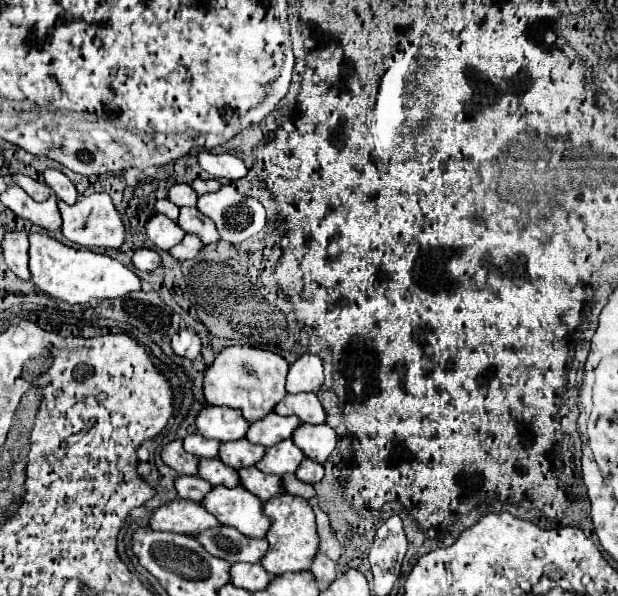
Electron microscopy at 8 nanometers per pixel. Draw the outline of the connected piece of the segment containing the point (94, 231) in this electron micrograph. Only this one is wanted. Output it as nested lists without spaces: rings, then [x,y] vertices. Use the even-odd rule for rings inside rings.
[[[91,193],[79,197],[75,205],[65,205],[59,201],[59,211],[63,217],[63,235],[71,243],[77,243],[81,247],[105,247],[105,249],[119,249],[125,241],[125,223],[121,221],[121,215],[117,213],[111,197],[107,193]]]

